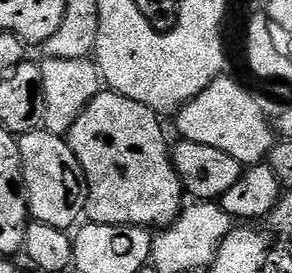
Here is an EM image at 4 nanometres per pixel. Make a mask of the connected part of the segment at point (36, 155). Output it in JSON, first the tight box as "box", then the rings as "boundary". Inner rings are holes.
{"box":[18,128,87,231],"boundary":[[[44,128],[18,135],[19,151],[23,160],[23,184],[30,217],[41,224],[70,231],[87,208],[87,173],[81,168],[66,137],[51,134]]]}

